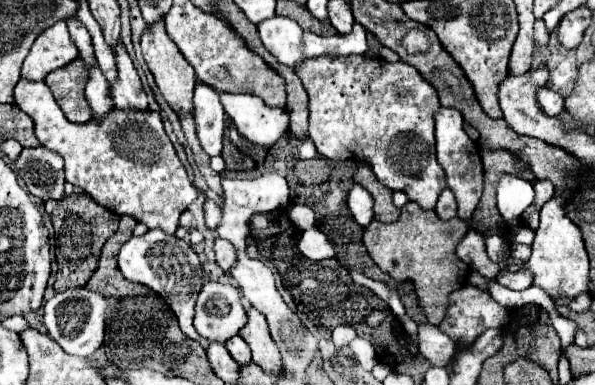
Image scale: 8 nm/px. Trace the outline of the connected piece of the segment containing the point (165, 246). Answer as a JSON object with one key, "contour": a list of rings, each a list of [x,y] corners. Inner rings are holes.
{"contour":[[[158,228],[148,230],[142,236],[132,236],[132,240],[128,240],[118,254],[118,266],[130,282],[146,284],[150,290],[160,294],[174,310],[182,332],[206,348],[208,340],[204,336],[200,336],[192,326],[194,304],[196,304],[198,292],[202,290],[204,274],[202,274],[202,266],[200,266],[196,252],[184,240],[180,240],[176,236],[168,236]]]}

